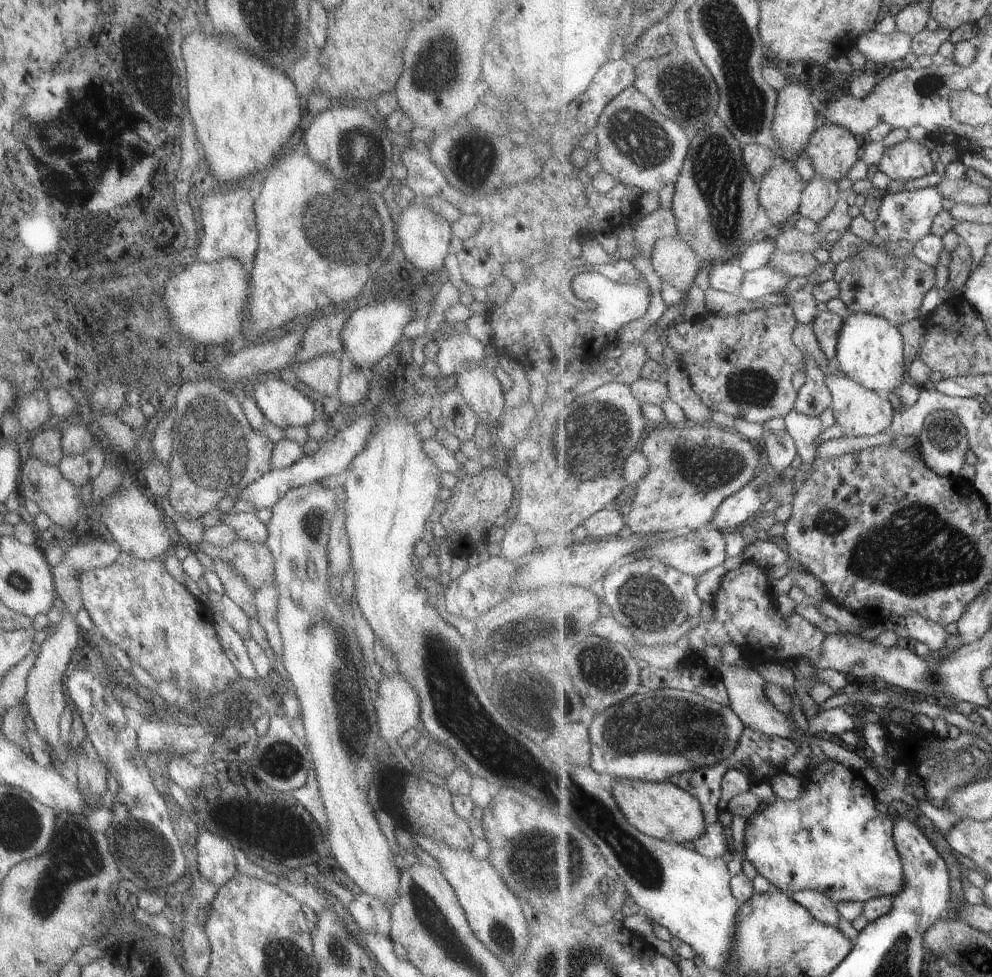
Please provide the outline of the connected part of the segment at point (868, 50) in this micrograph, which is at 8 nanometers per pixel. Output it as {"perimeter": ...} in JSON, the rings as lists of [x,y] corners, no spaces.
{"perimeter":[[[875,30],[862,34],[856,42],[856,48],[875,64],[887,64],[905,58],[912,50],[914,37],[899,30],[888,35]]]}

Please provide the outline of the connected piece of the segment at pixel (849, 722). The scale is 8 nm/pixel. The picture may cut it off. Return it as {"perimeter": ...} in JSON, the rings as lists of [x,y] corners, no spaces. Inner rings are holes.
{"perimeter":[[[839,707],[826,711],[819,710],[817,716],[810,722],[811,734],[819,736],[821,732],[836,735],[849,731],[855,732],[857,725],[861,724],[859,719],[857,716],[853,716],[847,710]]]}

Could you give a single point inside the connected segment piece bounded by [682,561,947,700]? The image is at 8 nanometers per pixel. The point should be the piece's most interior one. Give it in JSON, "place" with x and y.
{"place":[745,612]}

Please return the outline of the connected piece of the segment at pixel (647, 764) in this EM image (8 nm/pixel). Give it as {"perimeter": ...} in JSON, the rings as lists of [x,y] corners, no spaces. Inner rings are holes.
{"perimeter":[[[650,689],[640,692],[638,695],[627,697],[611,705],[604,711],[595,712],[594,715],[590,715],[588,718],[588,730],[590,733],[590,739],[592,742],[592,764],[591,766],[599,771],[600,774],[607,774],[613,779],[633,779],[638,781],[647,782],[663,782],[669,781],[675,775],[683,774],[684,772],[700,769],[701,767],[714,767],[719,764],[722,760],[729,758],[739,746],[743,731],[746,729],[746,723],[739,718],[738,714],[729,706],[719,704],[718,702],[709,700],[700,694],[694,693],[693,691],[682,691],[681,689]]]}

